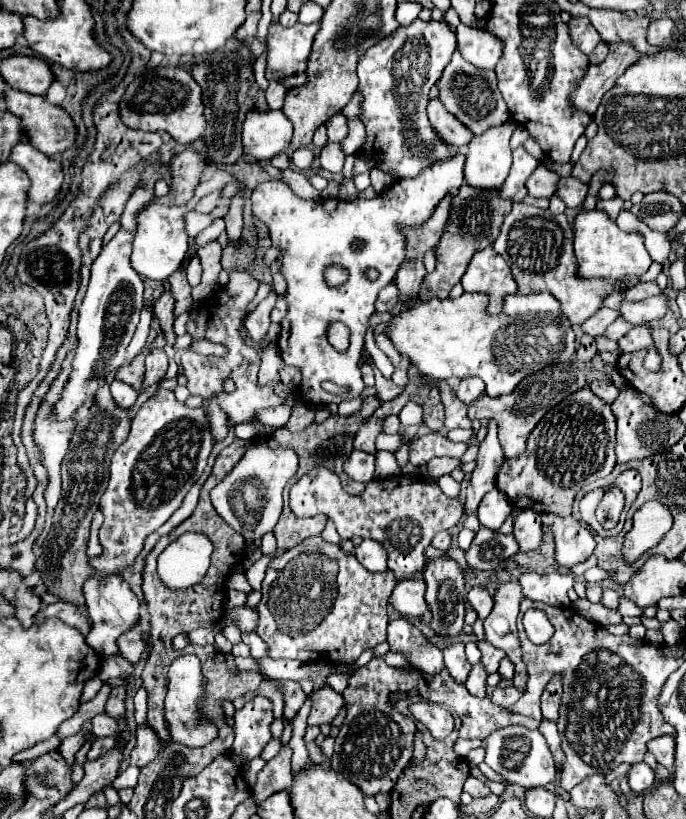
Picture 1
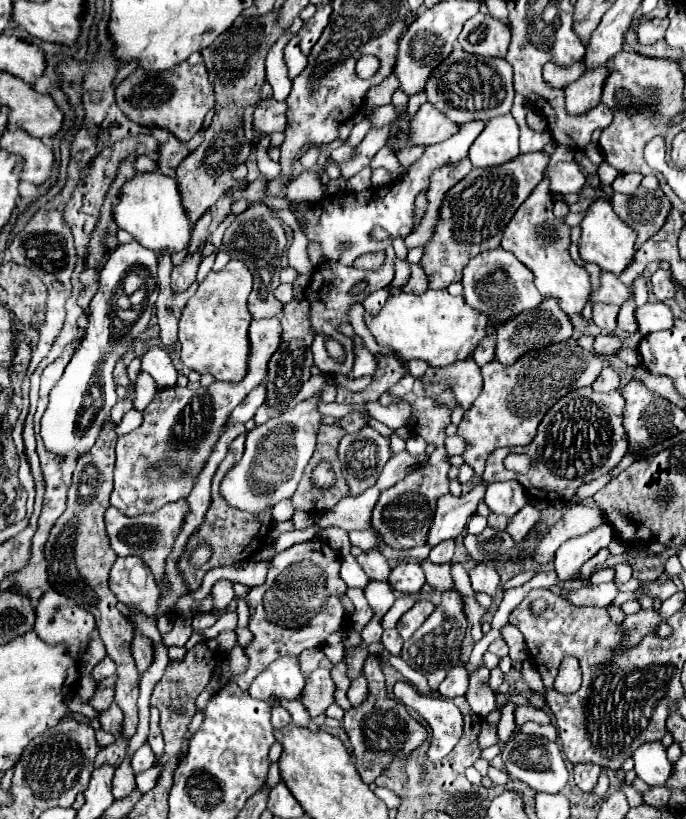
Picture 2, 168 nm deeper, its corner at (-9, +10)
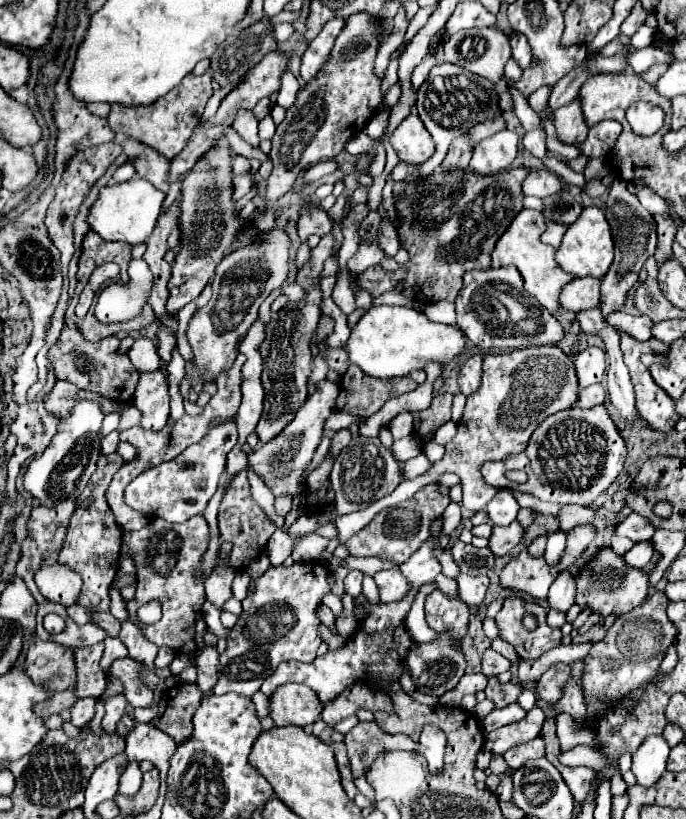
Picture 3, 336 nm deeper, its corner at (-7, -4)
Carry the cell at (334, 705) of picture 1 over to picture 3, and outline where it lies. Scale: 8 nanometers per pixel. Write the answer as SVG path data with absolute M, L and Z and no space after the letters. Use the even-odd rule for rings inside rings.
M284 684L270 696L270 716L278 726L310 728L320 714L318 694L304 684Z

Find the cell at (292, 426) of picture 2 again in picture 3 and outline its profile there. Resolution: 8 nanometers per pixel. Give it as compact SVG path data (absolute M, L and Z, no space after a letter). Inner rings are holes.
M328 380L318 382L316 392L306 398L302 408L296 412L296 418L282 430L282 434L278 434L278 438L274 438L274 440L266 442L266 446L260 446L260 448L252 450L250 454L246 454L248 468L254 470L262 478L262 482L274 492L274 498L282 498L282 496L296 498L300 494L302 476L306 474L308 466L312 464L314 452L316 452L322 432L324 432L324 422L334 410L338 392L340 392L340 386L336 382L328 382Z

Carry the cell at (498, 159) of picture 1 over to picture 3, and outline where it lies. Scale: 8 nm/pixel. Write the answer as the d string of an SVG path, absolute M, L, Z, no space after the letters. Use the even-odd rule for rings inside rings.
M502 130L486 140L482 140L470 160L470 170L478 176L504 172L516 158L518 152L518 136L510 130Z

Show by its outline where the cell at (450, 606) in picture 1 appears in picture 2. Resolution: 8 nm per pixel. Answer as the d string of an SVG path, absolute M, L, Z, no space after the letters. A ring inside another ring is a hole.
M444 592L438 608L412 634L412 638L404 642L402 658L410 664L410 668L414 668L416 672L422 672L428 678L428 684L432 690L438 690L440 682L460 662L460 650L462 650L462 640L464 640L466 628L468 628L468 620L464 616L464 604L462 604L460 594L458 592Z

